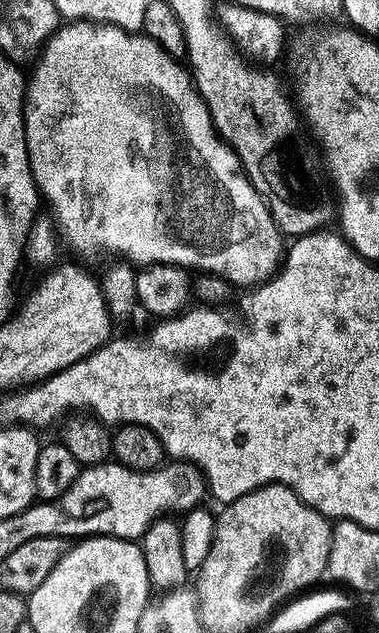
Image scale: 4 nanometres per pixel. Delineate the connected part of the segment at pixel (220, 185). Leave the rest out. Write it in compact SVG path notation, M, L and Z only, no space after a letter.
M71 20L60 25L59 29L43 43L41 53L34 62L35 67L32 68L31 74L29 70L29 77L25 82L23 104L31 175L46 209L47 206L51 209L50 217L58 233L67 241L69 249L76 250L87 258L95 258L98 254L116 254L116 259L126 260L139 268L173 265L184 267L191 272L199 270L197 272L206 272L208 275L230 282L235 288L239 286L254 288L266 282L280 269L285 257L285 238L280 234L279 226L267 207L267 198L259 195L260 187L248 180L235 151L220 138L209 108L203 103L203 97L199 95L199 89L195 87L192 75L188 73L180 59L167 54L142 32L122 30L120 26L110 26L108 22Z

